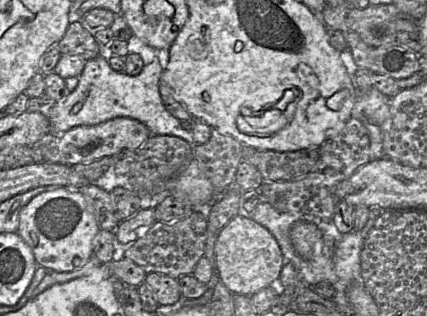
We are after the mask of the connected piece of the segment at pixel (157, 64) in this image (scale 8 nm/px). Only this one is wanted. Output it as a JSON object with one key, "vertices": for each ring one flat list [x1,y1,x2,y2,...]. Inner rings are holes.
{"vertices":[[107,54,86,61,77,87,66,97,54,101,48,109,47,118,52,127,52,135,62,135,76,126,94,126,116,117,136,119,145,124,152,135,169,135,179,137,194,145,193,135,182,128,180,120,175,118,164,106,159,91,160,78,164,71,164,59,156,58,145,65,136,76,119,73,108,63]]}

